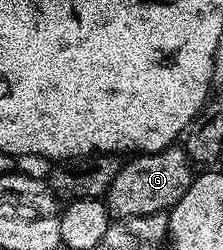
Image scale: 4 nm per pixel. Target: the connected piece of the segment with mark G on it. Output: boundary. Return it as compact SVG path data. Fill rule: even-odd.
M177 144L159 151L158 154L139 154L130 157L128 161L122 165L119 176L111 180L111 188L103 199L114 219L148 216L172 210L195 177L189 157Z

